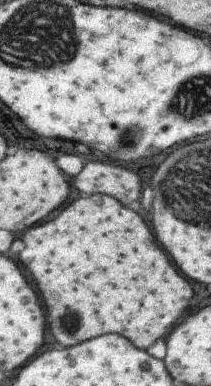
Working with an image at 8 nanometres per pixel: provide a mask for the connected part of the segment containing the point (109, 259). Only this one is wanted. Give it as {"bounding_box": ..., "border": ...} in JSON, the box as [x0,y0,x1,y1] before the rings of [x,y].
{"bounding_box":[19,195,193,349],"border":[[[89,195],[89,197],[81,197],[81,199],[73,201],[73,203],[69,203],[55,219],[49,219],[45,223],[41,223],[41,225],[31,227],[29,231],[25,231],[23,241],[25,241],[25,249],[21,251],[19,259],[25,263],[27,271],[33,275],[33,279],[37,281],[41,293],[45,295],[45,301],[47,301],[45,305],[49,307],[49,329],[51,329],[53,339],[57,343],[65,345],[65,347],[77,345],[77,343],[81,343],[85,339],[91,339],[91,337],[97,337],[97,335],[103,335],[103,333],[119,333],[119,335],[125,335],[127,339],[133,339],[133,343],[137,343],[137,347],[149,349],[159,337],[165,337],[171,331],[171,327],[179,323],[179,319],[183,317],[183,313],[191,305],[193,287],[187,281],[187,277],[183,277],[181,271],[177,271],[177,267],[173,265],[173,261],[169,259],[169,255],[161,249],[161,245],[157,243],[153,231],[143,221],[143,217],[139,213],[127,209],[115,197],[109,197],[109,195]]]}

